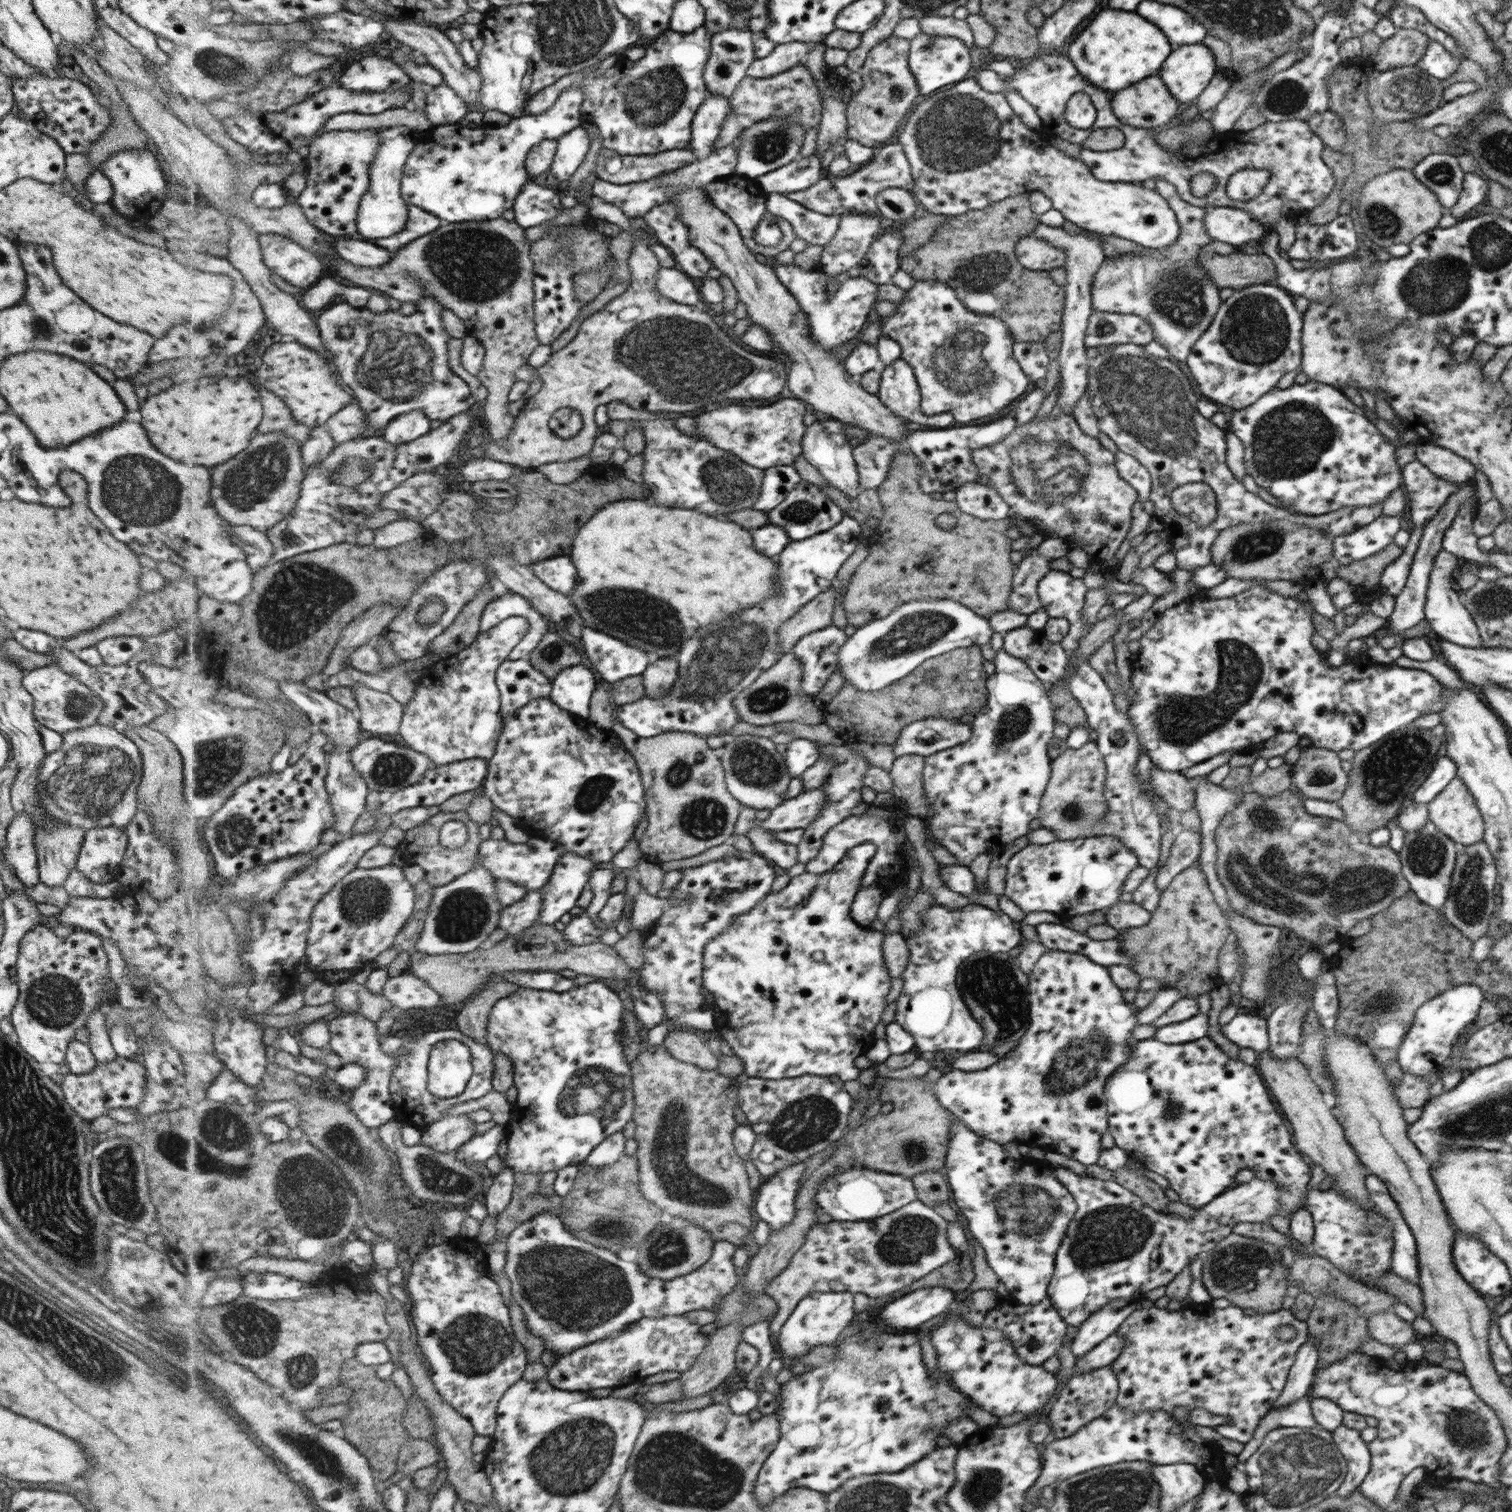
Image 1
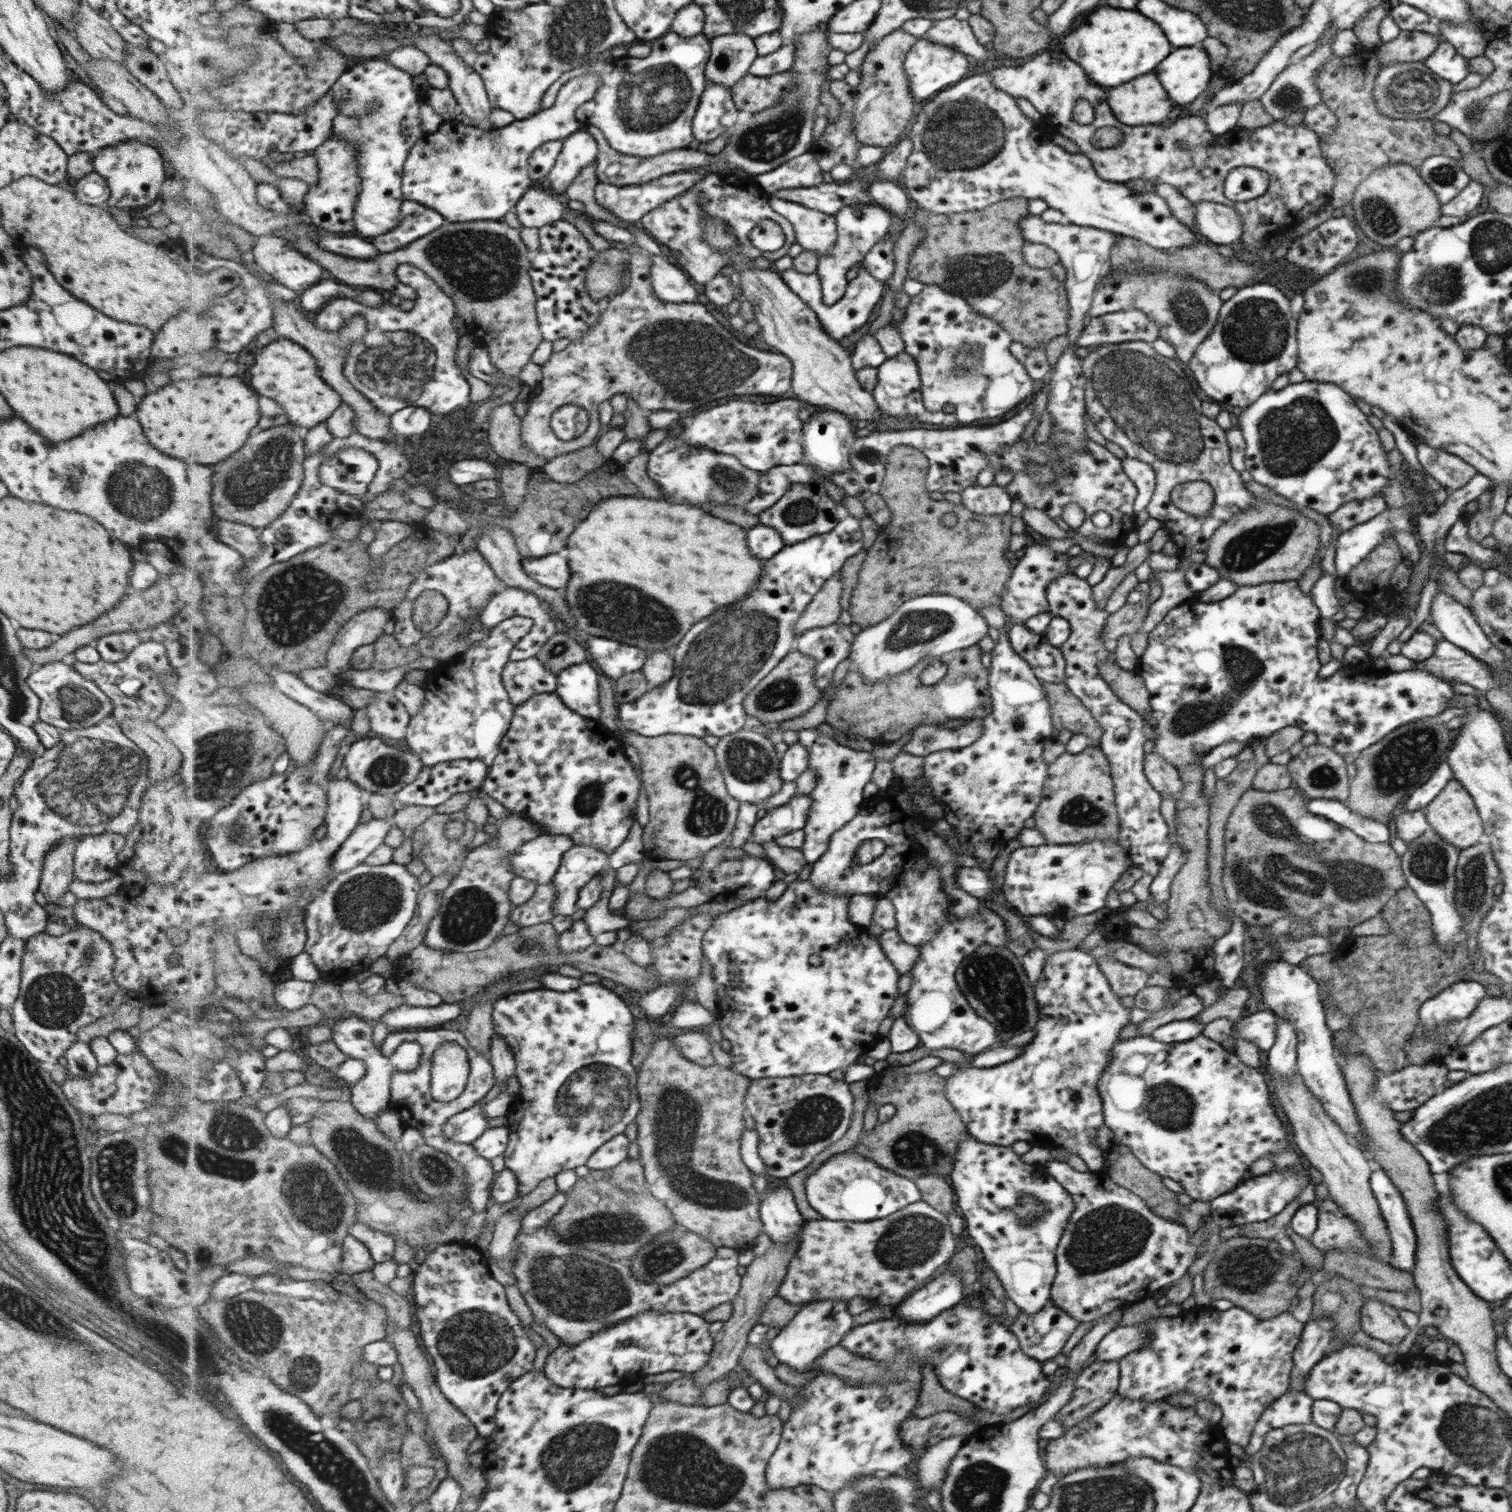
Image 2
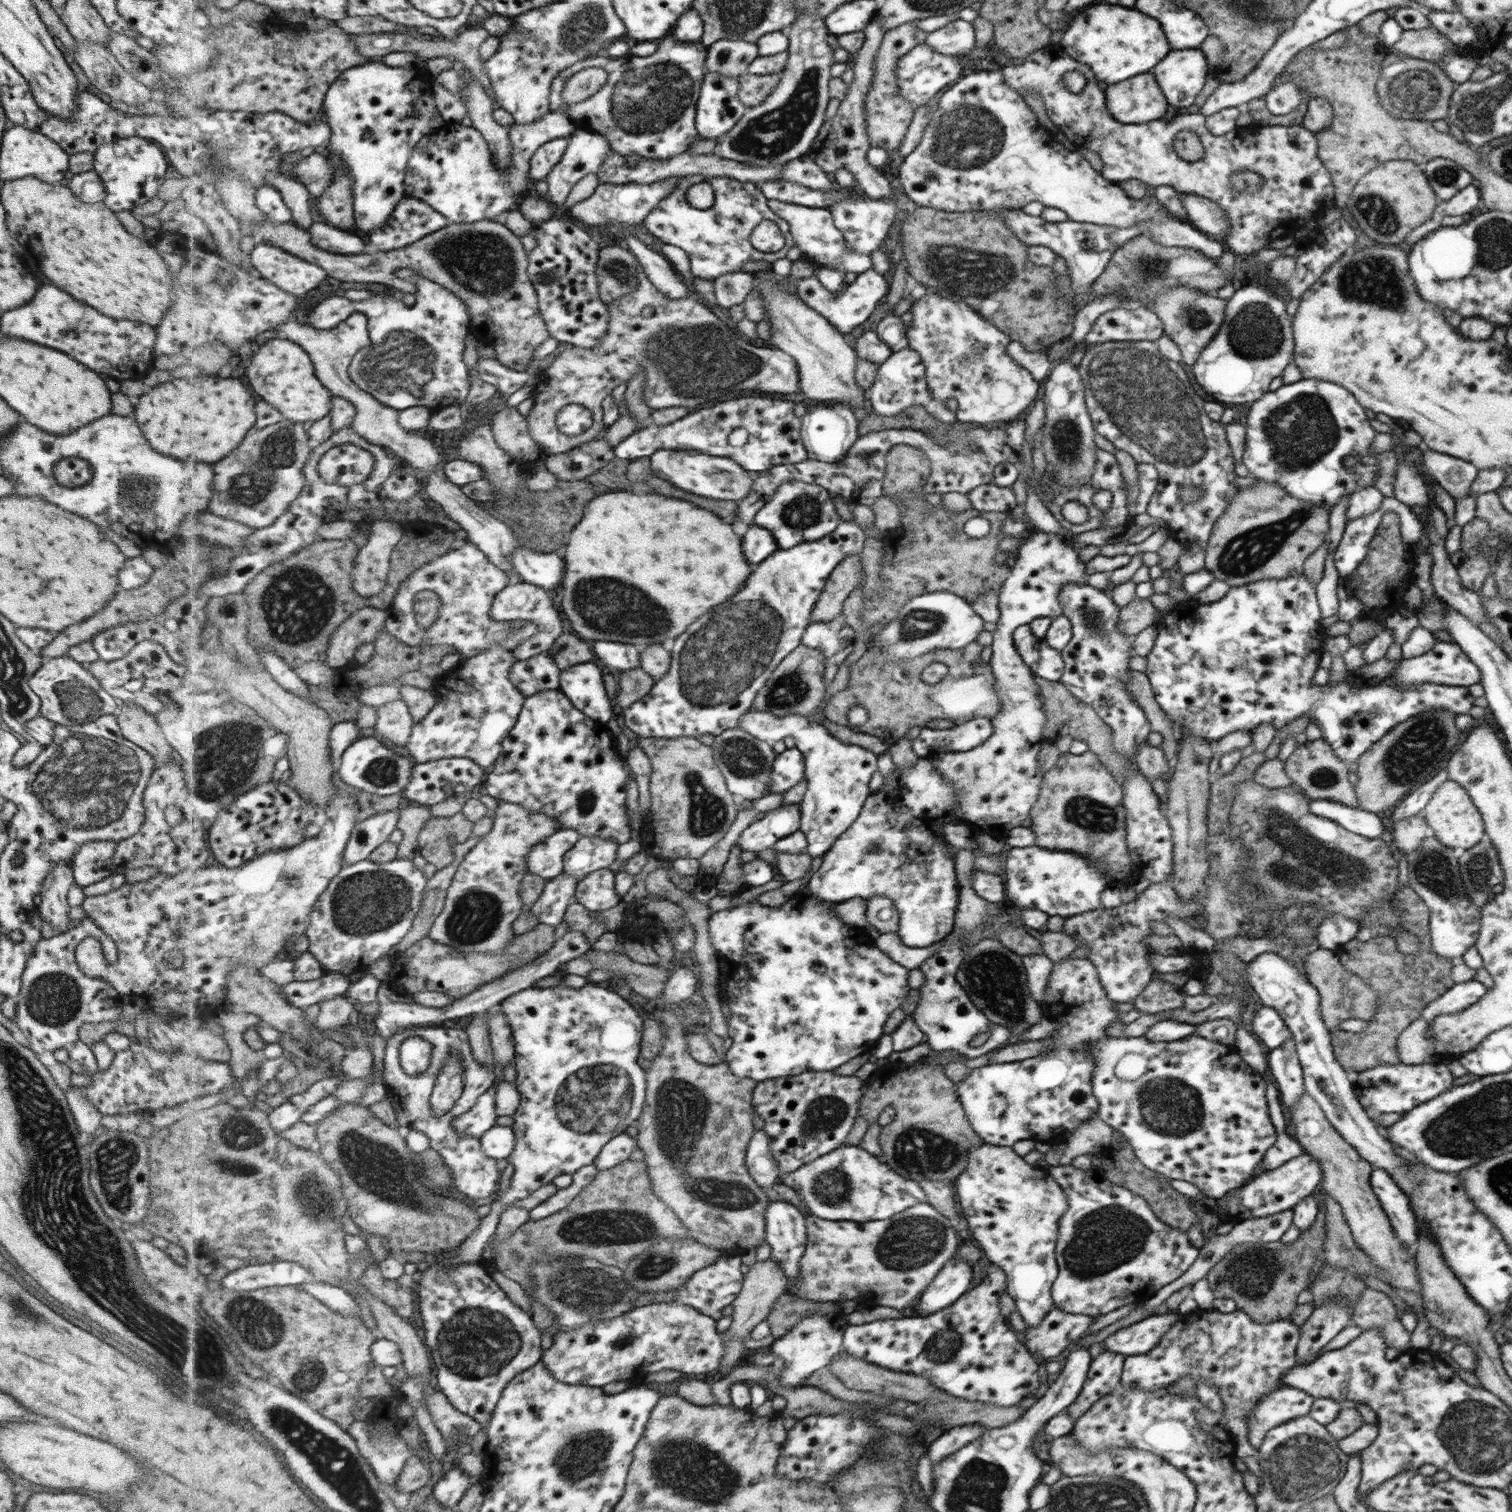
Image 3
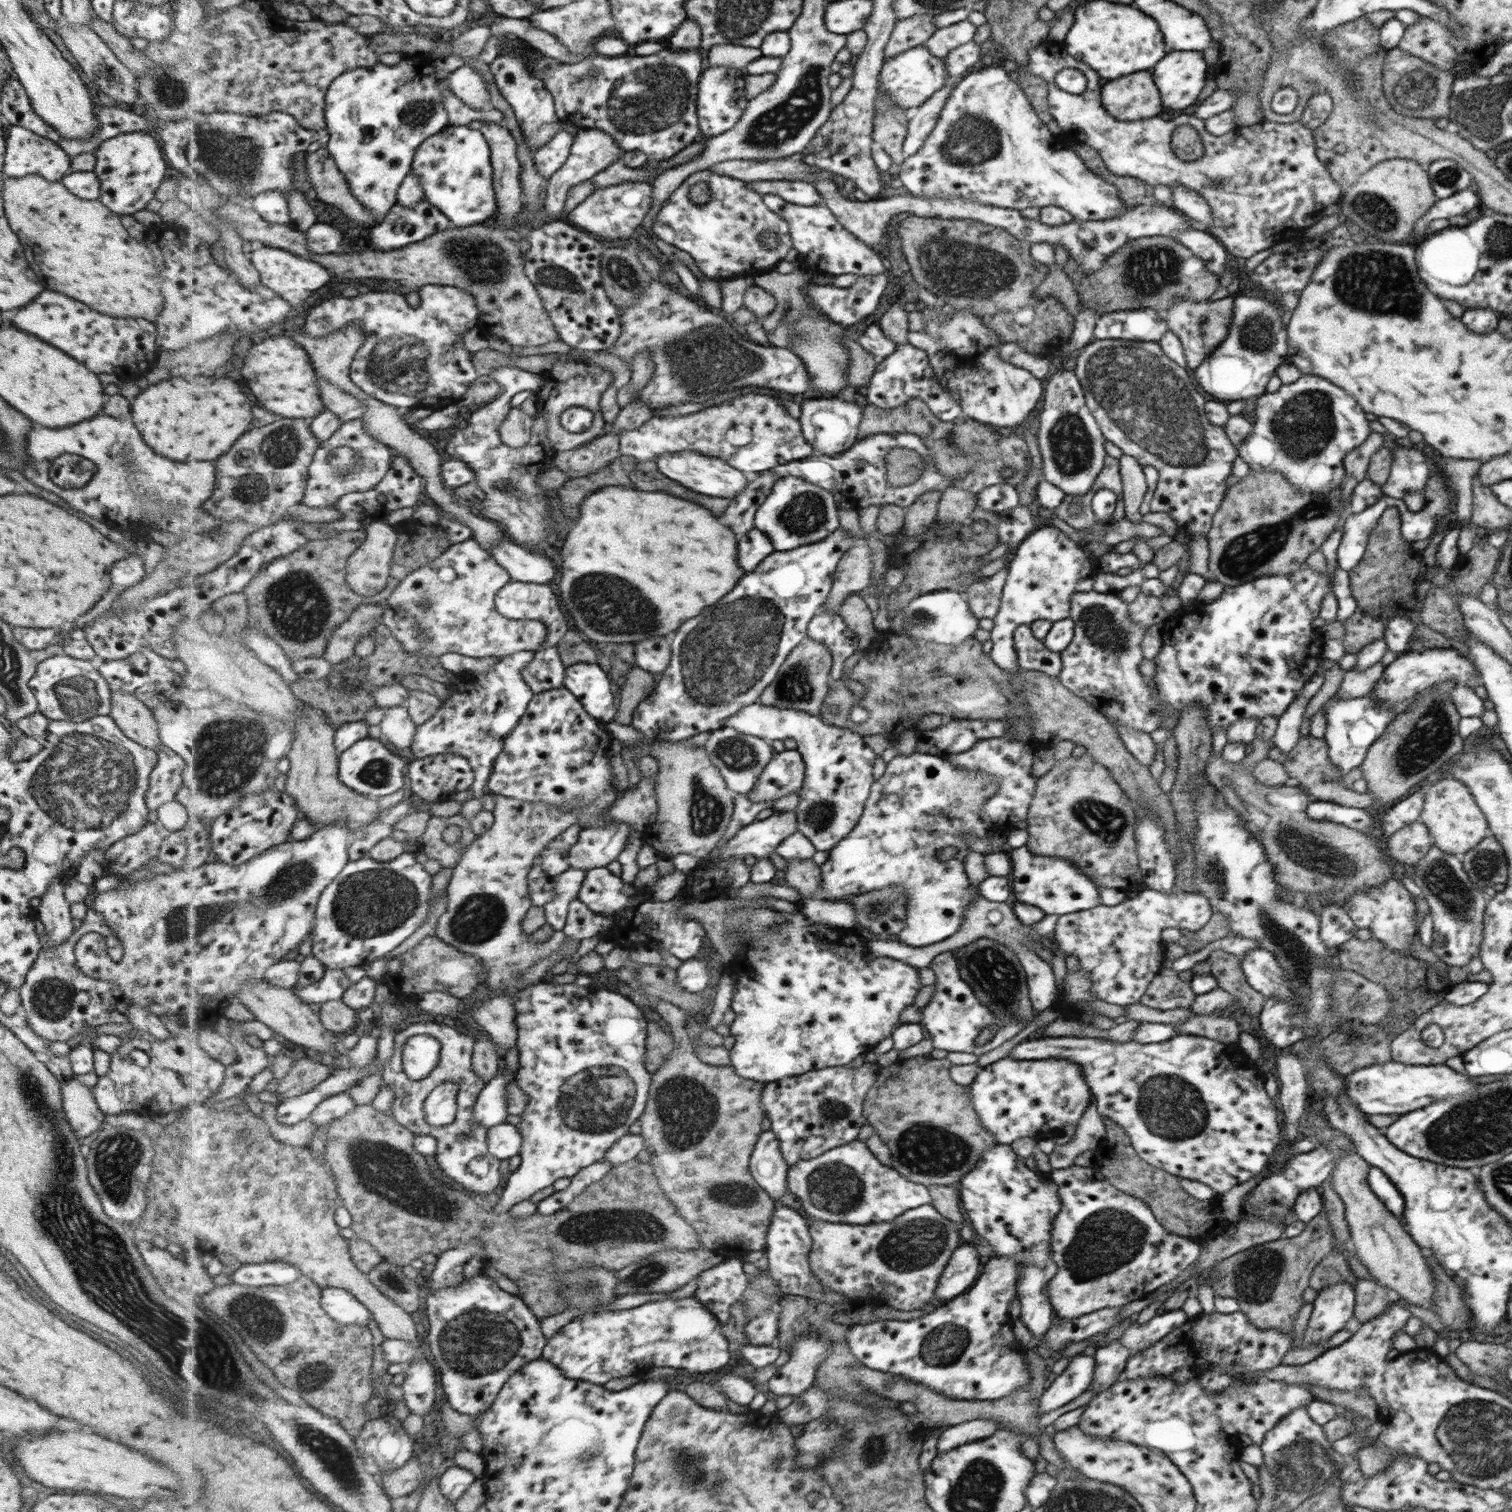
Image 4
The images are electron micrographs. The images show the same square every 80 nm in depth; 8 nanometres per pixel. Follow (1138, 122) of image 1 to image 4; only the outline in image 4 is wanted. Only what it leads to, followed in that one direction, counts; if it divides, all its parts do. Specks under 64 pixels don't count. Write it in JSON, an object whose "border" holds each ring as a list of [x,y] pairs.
{"border":[[[1149,72],[1129,74],[1127,78],[1117,78],[1103,85],[1103,106],[1123,122],[1156,116],[1161,112],[1161,101]]]}

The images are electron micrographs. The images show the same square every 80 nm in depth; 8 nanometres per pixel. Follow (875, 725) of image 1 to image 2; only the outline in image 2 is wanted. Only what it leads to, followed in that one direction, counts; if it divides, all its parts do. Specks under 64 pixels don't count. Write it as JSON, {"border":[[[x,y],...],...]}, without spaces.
{"border":[[[976,645],[953,650],[937,658],[946,668],[941,680],[932,686],[923,686],[918,678],[930,659],[923,658],[911,669],[883,682],[863,683],[861,674],[851,670],[843,680],[837,698],[826,706],[824,722],[835,728],[851,730],[851,734],[871,740],[889,742],[899,740],[901,734],[917,725],[939,725],[953,719],[980,719],[990,711],[989,670],[981,665],[983,657]]]}

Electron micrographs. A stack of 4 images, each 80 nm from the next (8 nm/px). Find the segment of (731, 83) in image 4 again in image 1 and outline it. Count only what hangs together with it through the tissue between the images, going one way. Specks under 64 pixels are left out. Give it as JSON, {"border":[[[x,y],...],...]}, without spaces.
{"border":[[[710,94],[695,115],[692,125],[690,148],[700,161],[715,150],[715,143],[722,134],[725,119],[733,111],[727,96]]]}

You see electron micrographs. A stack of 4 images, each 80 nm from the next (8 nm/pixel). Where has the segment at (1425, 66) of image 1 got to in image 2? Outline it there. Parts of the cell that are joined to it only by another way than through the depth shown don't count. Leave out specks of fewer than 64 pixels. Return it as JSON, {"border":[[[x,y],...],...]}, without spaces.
{"border":[[[1438,42],[1437,49],[1423,63],[1432,76],[1448,80],[1451,84],[1462,81],[1467,76],[1467,58],[1463,58],[1450,43]]]}

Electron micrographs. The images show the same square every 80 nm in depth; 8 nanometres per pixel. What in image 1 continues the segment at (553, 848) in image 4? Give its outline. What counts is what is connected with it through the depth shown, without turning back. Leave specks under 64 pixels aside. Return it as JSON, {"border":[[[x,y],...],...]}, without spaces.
{"border":[[[530,837],[529,841],[522,844],[514,844],[513,842],[508,842],[506,839],[489,838],[486,841],[482,841],[482,845],[480,846],[480,856],[482,856],[480,862],[498,880],[516,882],[529,891],[542,890],[550,881],[559,859],[565,852],[561,842],[546,837]]]}

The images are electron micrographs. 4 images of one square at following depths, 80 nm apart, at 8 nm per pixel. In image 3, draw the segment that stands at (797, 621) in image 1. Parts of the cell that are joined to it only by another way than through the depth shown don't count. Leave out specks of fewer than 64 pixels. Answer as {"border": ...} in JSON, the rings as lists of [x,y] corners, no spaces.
{"border":[[[850,554],[829,577],[826,589],[821,593],[813,609],[812,623],[831,622],[840,618],[843,602],[849,598],[851,590],[861,582],[860,554]]]}

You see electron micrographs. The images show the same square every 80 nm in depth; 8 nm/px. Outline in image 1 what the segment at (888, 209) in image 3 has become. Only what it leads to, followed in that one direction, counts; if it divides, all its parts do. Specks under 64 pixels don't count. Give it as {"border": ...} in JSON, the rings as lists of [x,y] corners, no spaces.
{"border":[[[851,214],[842,216],[838,233],[829,244],[826,244],[821,254],[821,262],[818,266],[825,274],[829,274],[829,278],[831,278],[829,287],[827,287],[827,292],[830,294],[830,297],[839,292],[839,278],[841,278],[847,270],[851,270],[851,266],[859,264],[869,244],[871,244],[872,240],[879,236],[887,226],[880,215]]]}

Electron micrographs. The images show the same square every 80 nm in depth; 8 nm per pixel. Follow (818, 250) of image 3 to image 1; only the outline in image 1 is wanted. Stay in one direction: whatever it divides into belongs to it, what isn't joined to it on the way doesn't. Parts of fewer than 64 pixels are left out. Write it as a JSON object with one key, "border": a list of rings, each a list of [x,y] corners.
{"border":[[[768,193],[766,216],[789,221],[799,238],[824,249],[835,238],[842,220],[841,215],[820,214],[781,193]]]}

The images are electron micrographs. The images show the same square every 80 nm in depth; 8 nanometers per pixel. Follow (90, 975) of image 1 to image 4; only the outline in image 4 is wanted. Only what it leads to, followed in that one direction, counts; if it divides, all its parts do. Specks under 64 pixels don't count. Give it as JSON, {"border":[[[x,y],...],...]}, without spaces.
{"border":[[[90,884],[87,896],[83,900],[86,913],[79,927],[74,928],[66,941],[61,944],[46,949],[41,949],[40,946],[31,968],[24,976],[23,984],[17,989],[28,1027],[42,1038],[44,1044],[49,1045],[55,1040],[66,1042],[80,1034],[81,1026],[86,1024],[91,1026],[123,1024],[128,1020],[126,1016],[119,1016],[119,1014],[126,1014],[125,1008],[128,1008],[129,1002],[127,996],[122,994],[122,990],[119,990],[114,982],[97,981],[83,975],[75,965],[73,946],[79,937],[87,932],[95,932],[103,937],[107,946],[106,953],[113,962],[117,962],[122,955],[120,940],[110,931],[110,928],[107,928],[102,916],[91,908],[91,900],[96,894],[96,890]]]}

